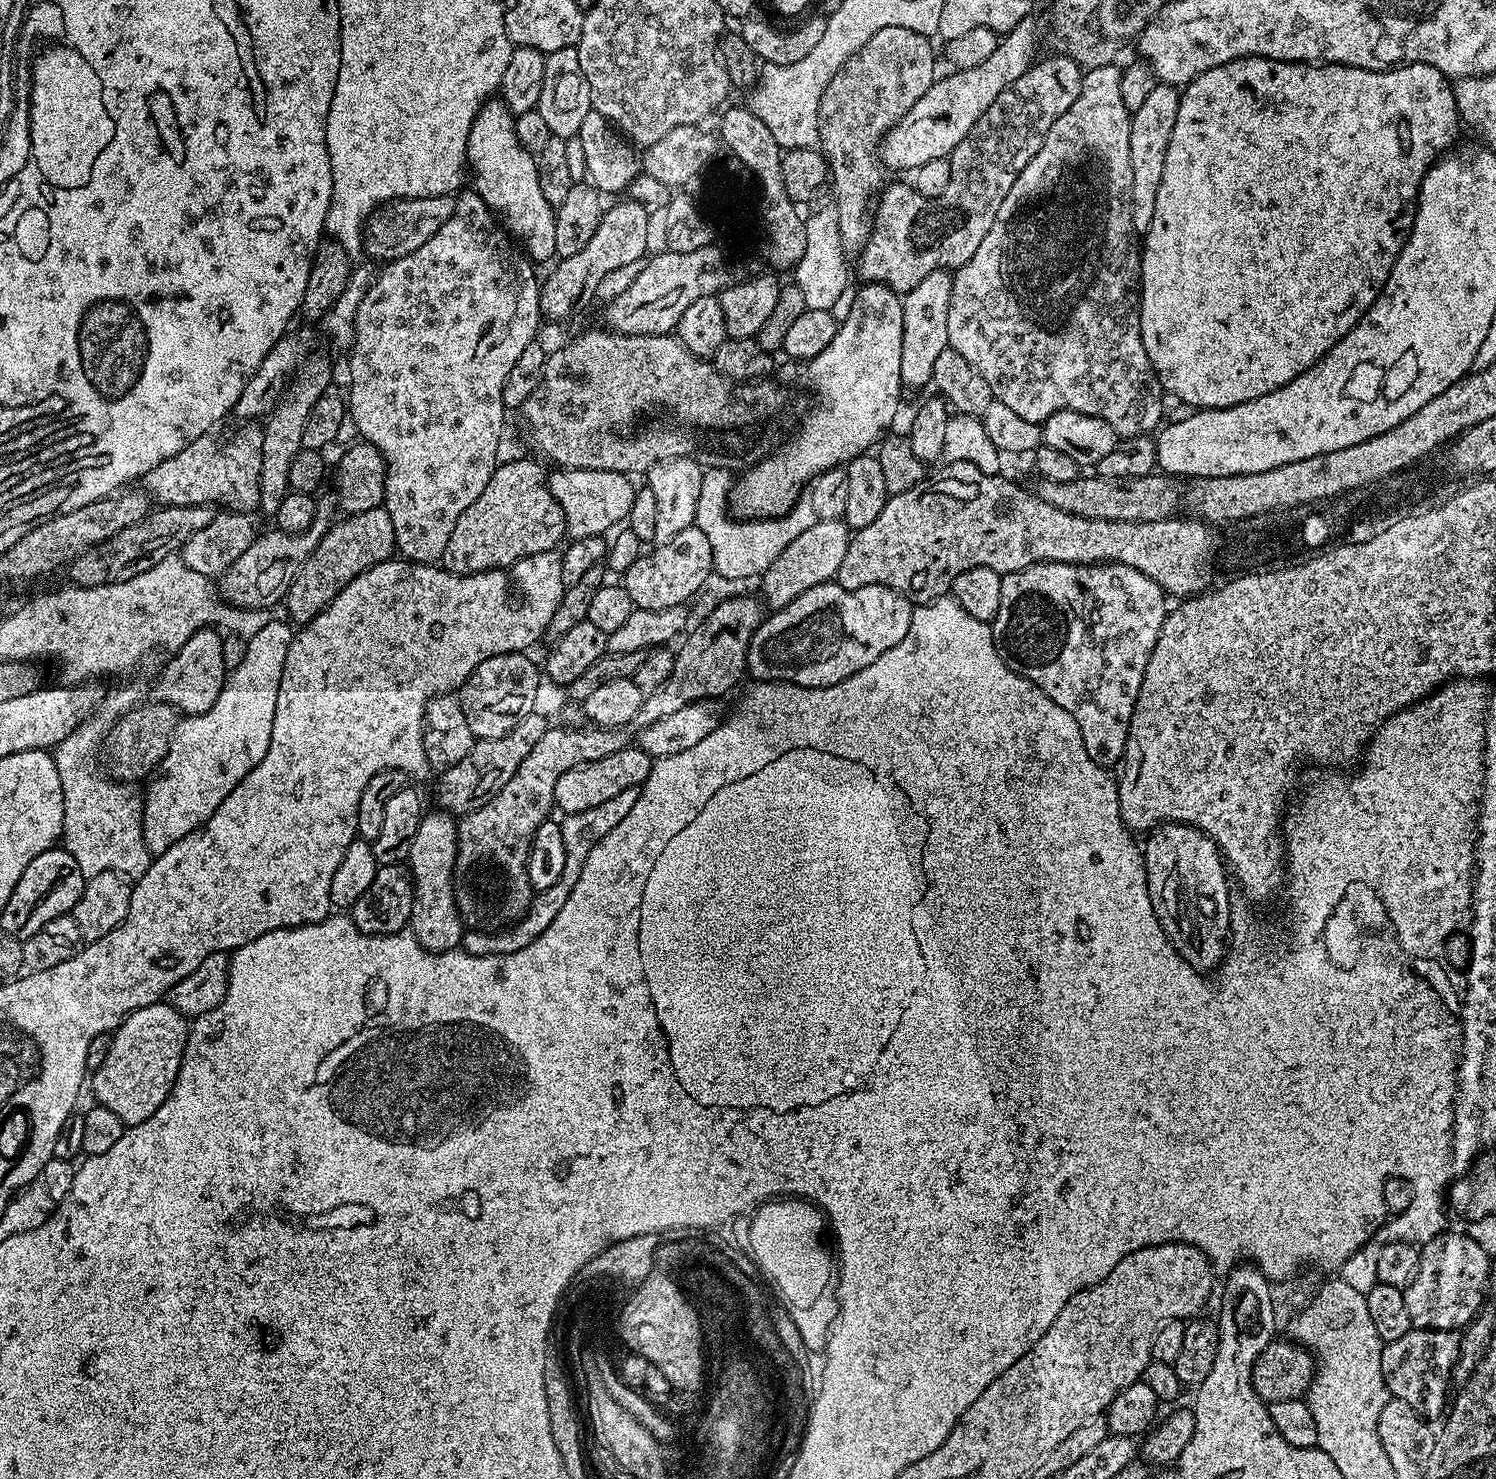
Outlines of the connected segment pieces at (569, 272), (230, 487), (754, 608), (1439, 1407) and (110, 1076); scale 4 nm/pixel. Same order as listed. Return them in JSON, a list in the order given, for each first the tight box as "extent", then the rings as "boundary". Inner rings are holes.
[{"extent":[540,198,650,320],"boundary":[[[629,198],[623,200],[621,204],[616,204],[613,208],[611,205],[605,211],[604,217],[598,222],[598,230],[594,230],[594,238],[590,238],[590,242],[586,242],[586,247],[583,250],[578,250],[578,254],[570,254],[557,259],[555,261],[555,264],[557,263],[556,269],[548,277],[543,277],[540,285],[540,311],[547,319],[548,316],[552,320],[570,319],[580,303],[588,304],[596,300],[598,285],[602,283],[602,278],[606,278],[606,274],[618,270],[618,266],[640,264],[645,259],[644,251],[648,248],[648,221],[650,221],[650,215],[638,202]]]},{"extent":[142,422,263,513],"boundary":[[[252,422],[240,426],[229,440],[221,444],[212,440],[211,435],[200,436],[147,472],[142,478],[143,491],[160,506],[211,504],[234,512],[255,513],[260,507],[263,438],[263,431]]]},{"extent":[634,596,766,729],"boundary":[[[732,596],[722,601],[696,629],[693,627],[683,637],[684,645],[675,649],[674,668],[664,686],[645,695],[644,705],[638,710],[634,721],[637,729],[644,728],[650,722],[658,722],[658,718],[675,714],[677,710],[682,710],[682,706],[723,697],[723,692],[730,691],[739,682],[740,675],[743,677],[746,672],[752,635],[766,618],[761,601],[757,597],[756,600],[752,596]]]},{"extent":[1382,1328,1461,1421],"boundary":[[[1412,1328],[1397,1341],[1385,1343],[1382,1374],[1389,1393],[1395,1399],[1410,1402],[1413,1410],[1425,1420],[1439,1421],[1450,1404],[1448,1387],[1454,1384],[1456,1364],[1460,1360],[1461,1339],[1461,1333],[1456,1330]]]},{"extent":[90,1002,189,1126],"boundary":[[[157,1002],[138,1008],[135,1012],[120,1023],[119,1028],[111,1033],[110,1054],[106,1054],[106,1062],[98,1066],[96,1072],[91,1073],[90,1088],[96,1095],[96,1104],[106,1106],[106,1110],[114,1110],[118,1118],[125,1126],[139,1126],[150,1118],[166,1102],[166,1098],[172,1095],[174,1082],[180,1078],[182,1058],[187,1053],[189,1021],[178,1010],[174,1010],[166,1002]]]}]

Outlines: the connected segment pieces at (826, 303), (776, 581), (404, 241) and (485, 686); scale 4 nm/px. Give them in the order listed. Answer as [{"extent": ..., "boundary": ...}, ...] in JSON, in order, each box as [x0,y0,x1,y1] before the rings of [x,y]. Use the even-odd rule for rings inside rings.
[{"extent":[792,199,848,311],"boundary":[[[833,199],[821,204],[805,217],[806,250],[796,264],[792,276],[802,293],[808,309],[833,311],[848,286],[846,253],[841,246],[841,230],[838,225],[838,206]]]},{"extent":[763,520,850,610],"boundary":[[[817,520],[810,530],[798,534],[798,538],[794,538],[794,542],[790,542],[790,546],[786,546],[764,572],[763,603],[772,610],[784,608],[794,602],[798,594],[806,594],[806,590],[814,586],[835,581],[838,566],[842,566],[842,558],[846,558],[849,539],[850,529],[843,520]]]},{"extent":[363,194,456,262],"boundary":[[[429,194],[426,198],[413,200],[389,200],[381,204],[368,217],[364,225],[363,251],[369,252],[379,262],[391,262],[406,254],[414,254],[422,242],[426,242],[456,212],[456,201],[448,194]]]},{"extent":[458,652,542,740],"boundary":[[[524,652],[498,654],[494,658],[486,658],[486,662],[479,664],[458,690],[462,714],[466,714],[466,723],[470,726],[473,737],[476,740],[502,738],[510,730],[514,730],[519,720],[526,718],[537,707],[536,699],[540,696],[540,680],[542,681],[541,669]]]}]

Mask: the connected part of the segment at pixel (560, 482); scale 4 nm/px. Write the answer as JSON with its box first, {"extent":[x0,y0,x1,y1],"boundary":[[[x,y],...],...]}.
{"extent":[547,468,636,540],"boundary":[[[585,468],[556,470],[553,476],[551,473],[547,477],[548,488],[562,510],[567,535],[572,540],[599,536],[607,533],[607,528],[615,529],[621,522],[627,521],[630,506],[634,506],[636,497],[636,488],[628,480],[631,479],[622,472],[603,472]]]}

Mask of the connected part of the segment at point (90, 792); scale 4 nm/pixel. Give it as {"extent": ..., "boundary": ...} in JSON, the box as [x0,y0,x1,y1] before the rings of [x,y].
{"extent":[54,718,154,878],"boundary":[[[90,718],[79,725],[54,750],[59,777],[62,778],[62,794],[64,795],[64,834],[62,847],[71,854],[74,862],[78,862],[78,870],[82,870],[85,878],[103,872],[119,872],[125,878],[139,878],[146,874],[154,859],[146,846],[146,838],[142,834],[142,814],[144,813],[144,797],[135,783],[112,779],[102,768],[100,770],[100,754],[102,746],[96,743],[96,728],[100,728],[103,736],[107,735],[107,723],[100,718]]]}

